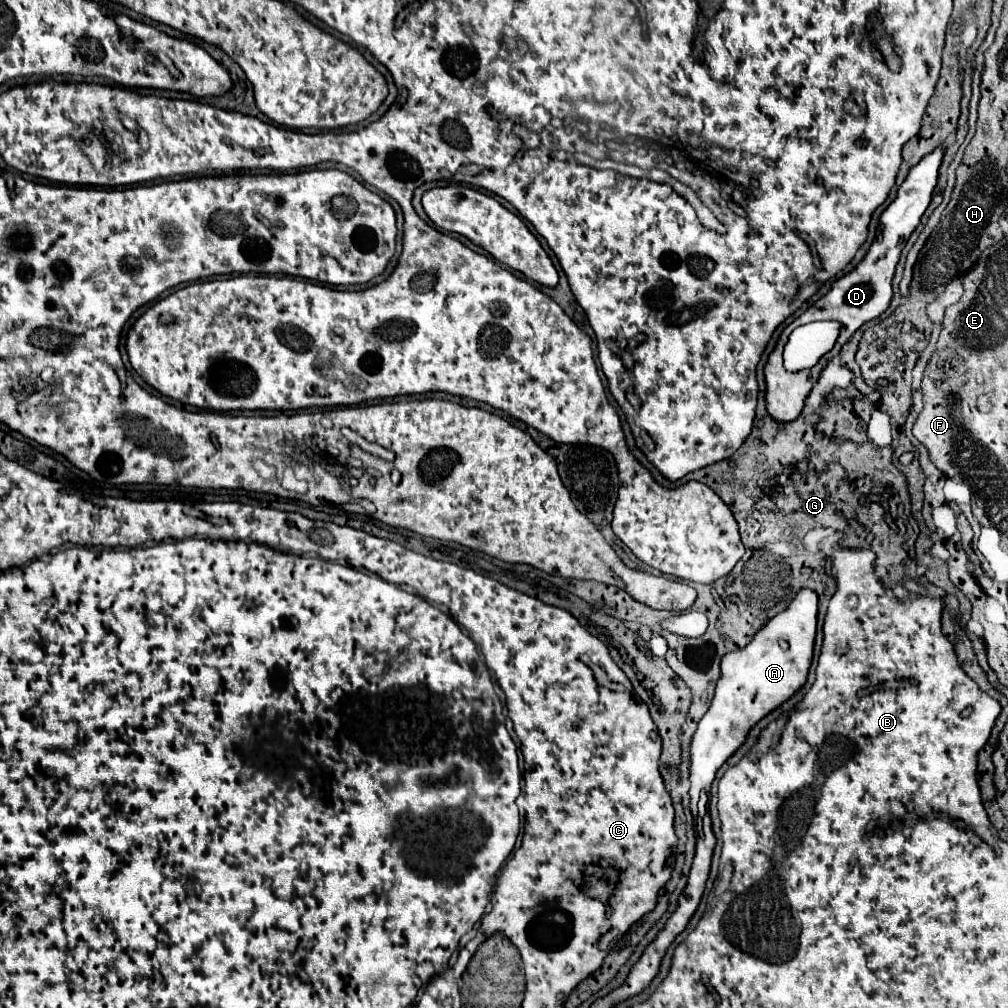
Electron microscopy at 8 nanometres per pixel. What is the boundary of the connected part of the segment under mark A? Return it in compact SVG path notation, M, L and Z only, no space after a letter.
M799 590L791 604L773 616L745 648L723 656L713 702L699 720L691 740L689 792L709 792L715 772L745 742L747 732L805 684L813 658L817 606L819 598L813 590Z

